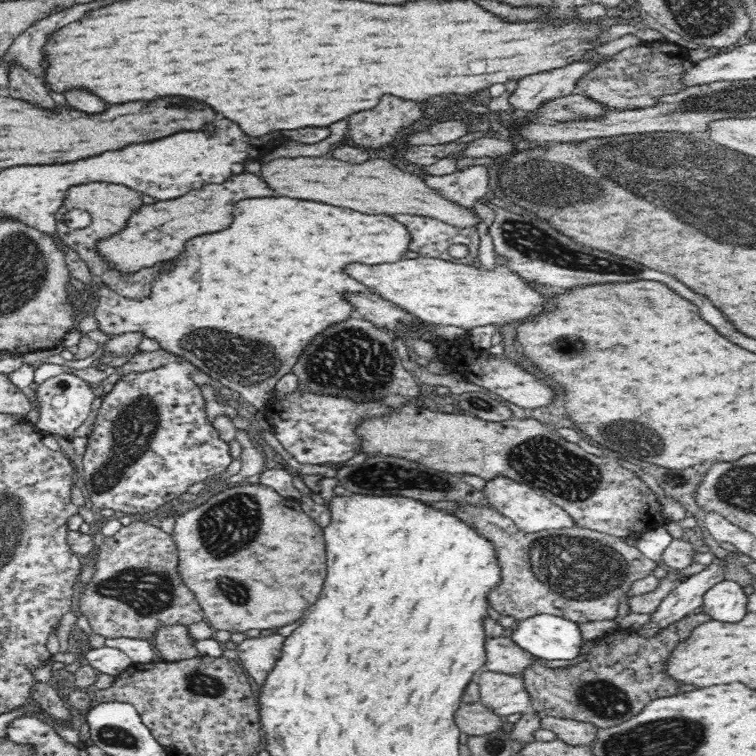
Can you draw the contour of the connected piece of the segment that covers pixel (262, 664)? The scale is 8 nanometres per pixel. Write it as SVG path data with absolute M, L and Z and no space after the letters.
M274 633L272 636L248 638L235 648L241 667L253 681L255 687L264 686L268 673L281 658L285 638Z

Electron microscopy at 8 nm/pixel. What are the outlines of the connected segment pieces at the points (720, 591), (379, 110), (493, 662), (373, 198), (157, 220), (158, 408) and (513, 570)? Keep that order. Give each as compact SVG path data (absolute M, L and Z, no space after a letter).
M723 580L703 595L703 613L720 622L740 622L747 610L748 596L736 581Z
M384 96L372 110L352 114L348 118L348 138L358 148L378 149L391 144L402 130L420 120L420 104Z
M498 636L487 639L484 644L489 671L519 676L525 669L535 664L535 657L520 648L511 638Z
M278 158L261 168L260 176L272 190L278 192L278 196L316 200L368 214L376 212L426 216L458 228L476 226L480 222L474 209L458 205L438 193L436 189L428 187L421 171L402 171L382 158L368 159L362 164L352 164L334 158Z
M258 174L233 175L223 184L208 184L201 190L192 190L180 198L160 200L136 208L128 219L126 228L99 240L96 250L112 269L130 274L178 256L180 252L184 252L190 238L224 230L232 222L234 202L240 202L244 198L270 198L274 194L276 192L268 190L268 186Z
M166 363L164 366L147 370L146 372L129 372L122 375L118 381L114 383L110 394L101 395L103 398L98 414L94 418L94 429L87 436L88 443L86 451L83 454L81 466L84 469L84 482L86 490L90 494L90 504L94 509L112 508L112 510L120 510L128 514L146 514L152 510L156 510L166 502L176 499L180 494L184 494L192 484L202 482L210 476L225 471L230 466L232 456L230 455L230 446L226 441L218 435L217 427L208 421L206 409L204 409L204 398L201 394L201 388L194 384L189 377L189 366L186 363Z
M459 504L457 510L448 511L474 527L478 535L492 542L498 565L500 582L492 588L487 598L492 608L500 615L508 615L517 621L538 614L554 615L574 623L612 620L619 615L619 603L632 588L636 580L652 575L657 564L647 558L638 548L630 546L624 538L610 536L595 530L572 526L562 530L527 533L521 531L516 523L506 518L492 507L481 504Z

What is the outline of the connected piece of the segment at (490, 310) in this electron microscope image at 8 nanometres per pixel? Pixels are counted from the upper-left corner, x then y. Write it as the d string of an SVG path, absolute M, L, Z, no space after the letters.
M418 257L412 259L398 260L396 264L376 264L376 266L366 266L366 264L350 264L346 268L346 274L352 278L360 280L364 286L372 288L378 292L384 300L394 303L397 307L408 311L418 320L442 326L458 326L469 331L476 326L504 326L522 318L530 316L540 316L544 312L544 296L536 292L524 278L520 278L516 272L502 272L498 270L488 270L488 268L476 268L480 263L470 265L458 263L455 260L437 259L434 257Z

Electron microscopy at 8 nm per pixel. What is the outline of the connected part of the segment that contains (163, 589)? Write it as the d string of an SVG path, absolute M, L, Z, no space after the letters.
M132 520L113 536L104 538L91 580L75 601L78 615L86 617L96 635L106 639L151 641L160 624L174 626L205 620L201 607L178 573L175 540L159 526Z

